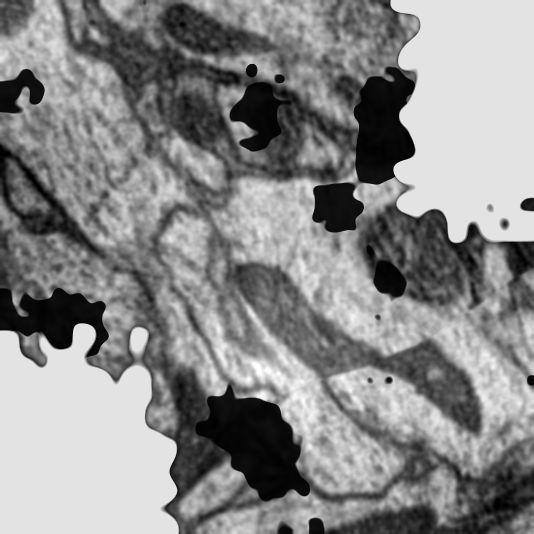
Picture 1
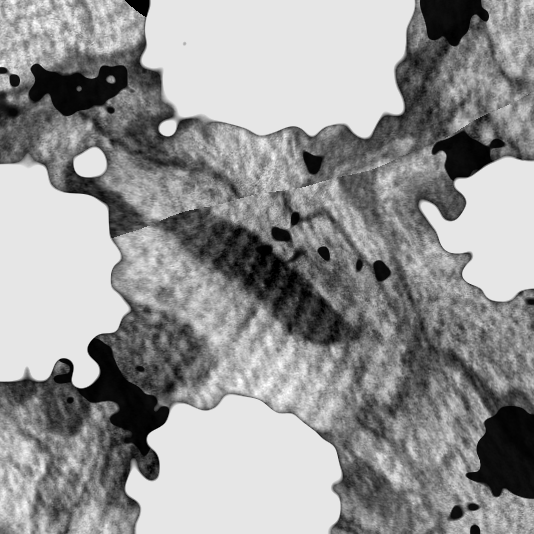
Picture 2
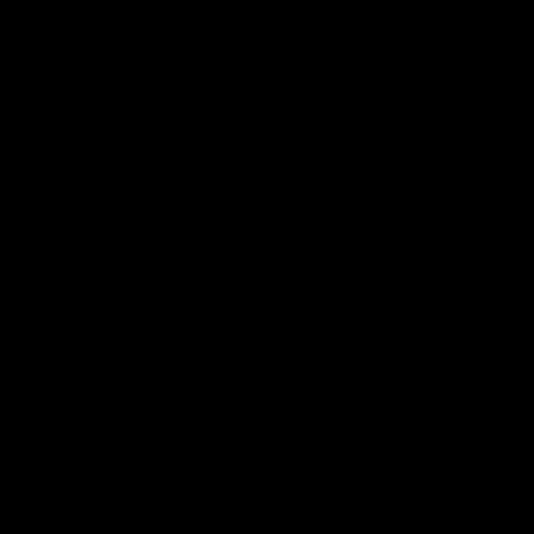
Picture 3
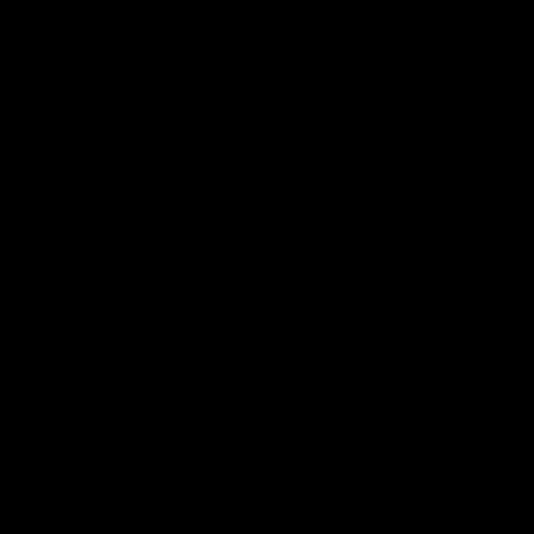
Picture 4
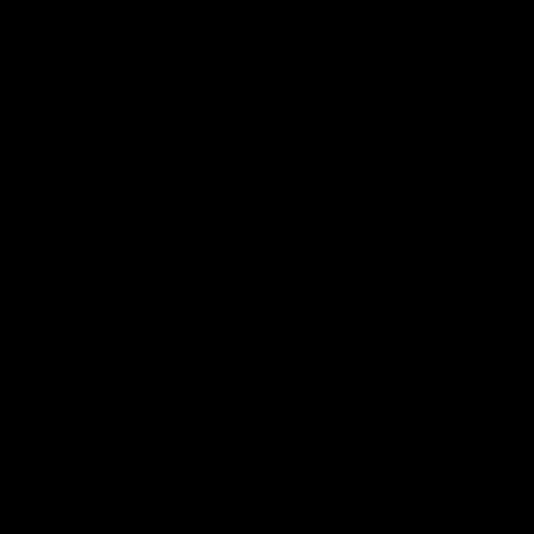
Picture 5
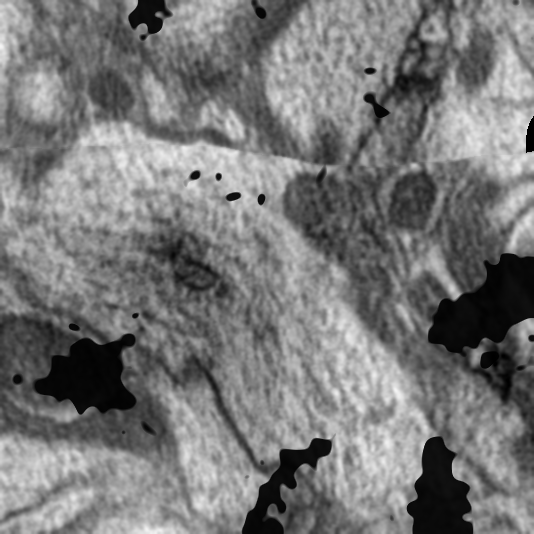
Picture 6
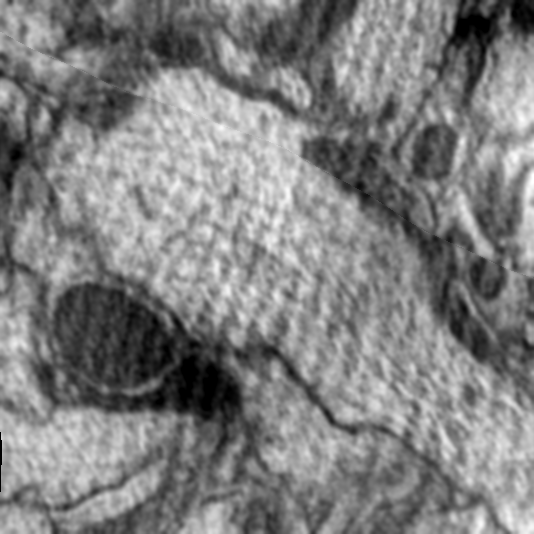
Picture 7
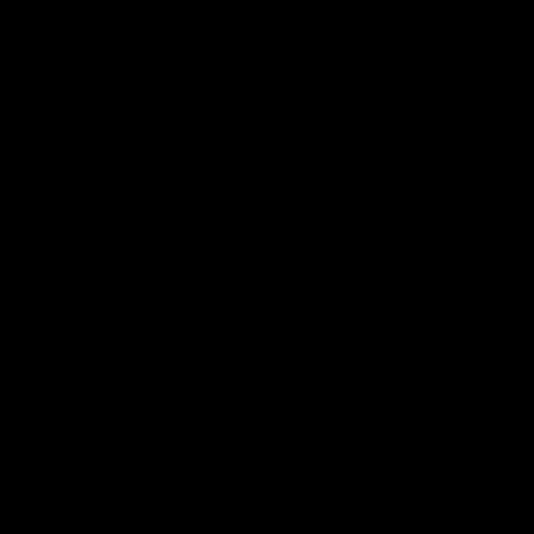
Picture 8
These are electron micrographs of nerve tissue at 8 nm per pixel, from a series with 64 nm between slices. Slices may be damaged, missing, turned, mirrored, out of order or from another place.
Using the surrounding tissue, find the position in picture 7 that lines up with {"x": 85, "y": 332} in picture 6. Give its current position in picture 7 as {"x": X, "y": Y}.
{"x": 154, "y": 303}

